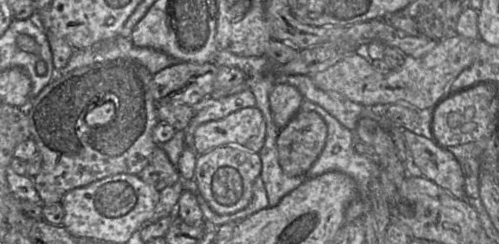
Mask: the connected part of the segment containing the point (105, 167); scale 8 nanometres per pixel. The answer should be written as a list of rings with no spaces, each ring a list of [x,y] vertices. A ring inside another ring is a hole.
[[[119,58],[95,63],[61,74],[39,94],[31,97],[27,107],[30,123],[30,136],[37,144],[42,157],[40,172],[33,177],[34,185],[43,205],[60,203],[63,196],[79,187],[115,174],[139,174],[149,162],[157,144],[152,133],[160,122],[158,106],[153,96],[153,74],[134,59]],[[106,102],[116,104],[115,117],[106,125],[90,127],[85,122],[86,114]]]

